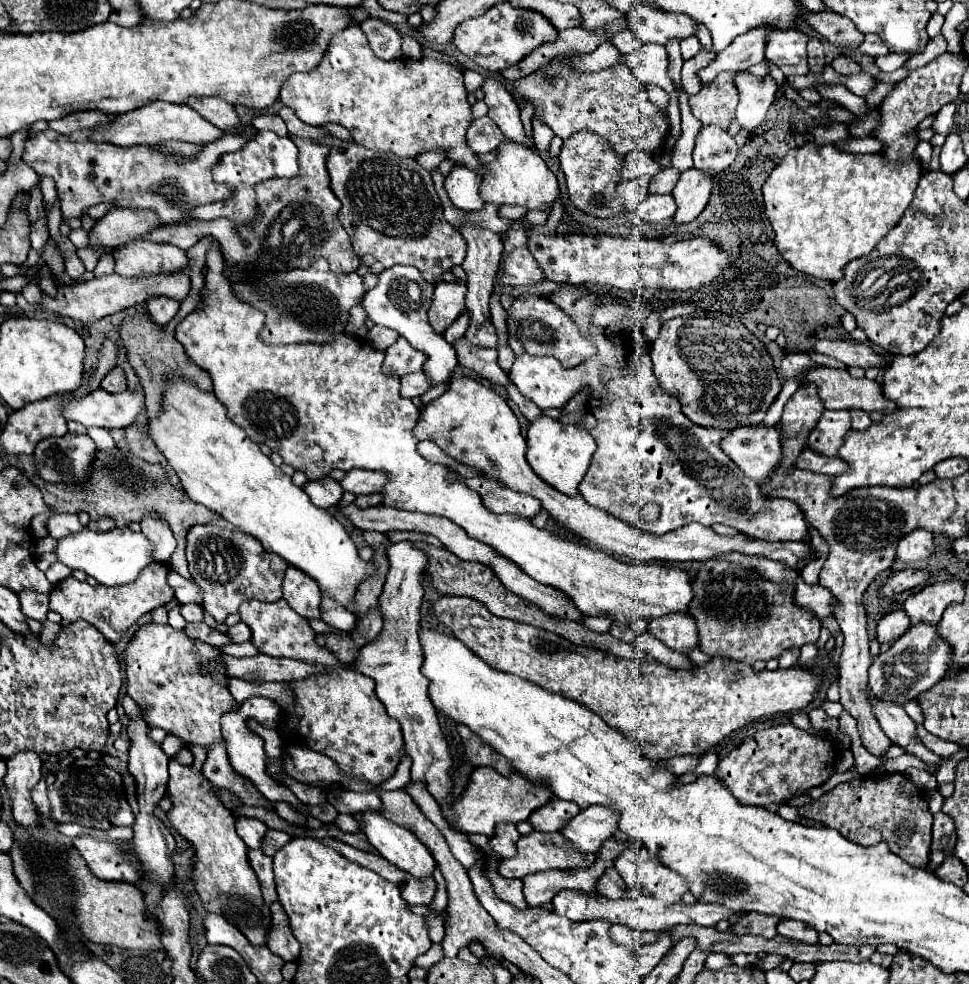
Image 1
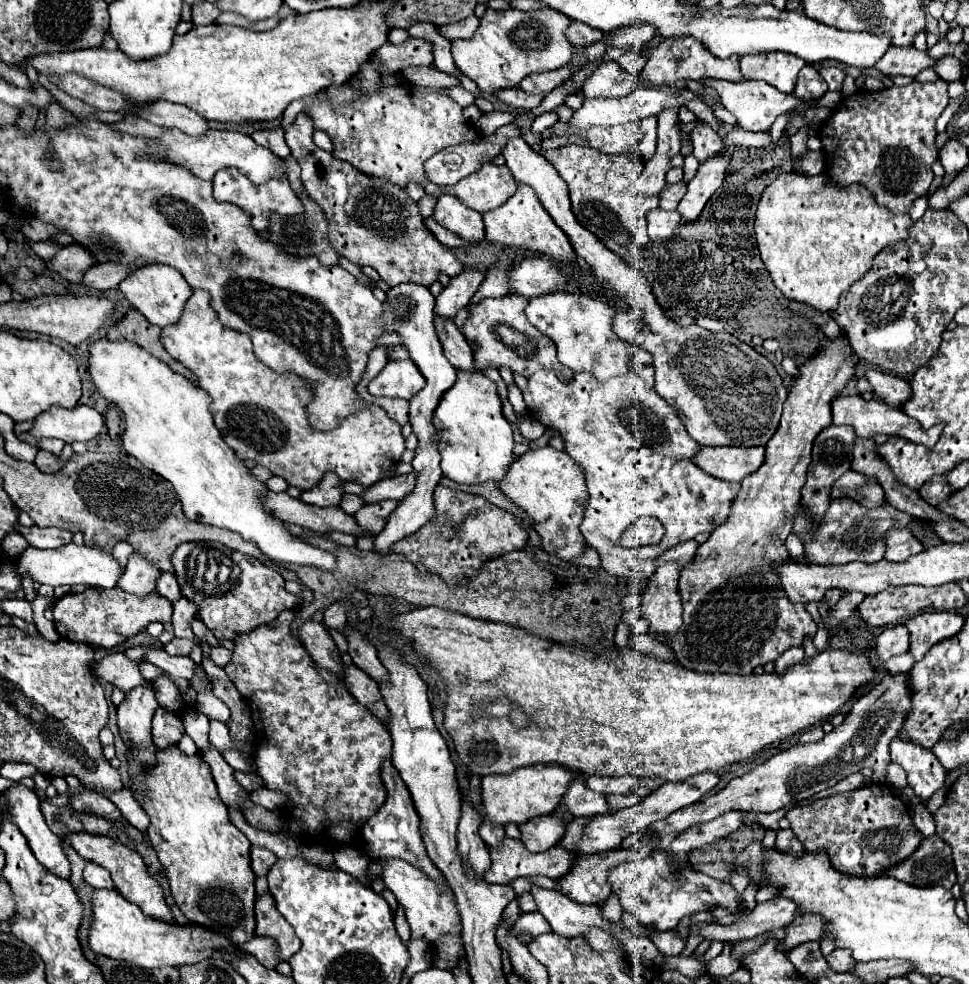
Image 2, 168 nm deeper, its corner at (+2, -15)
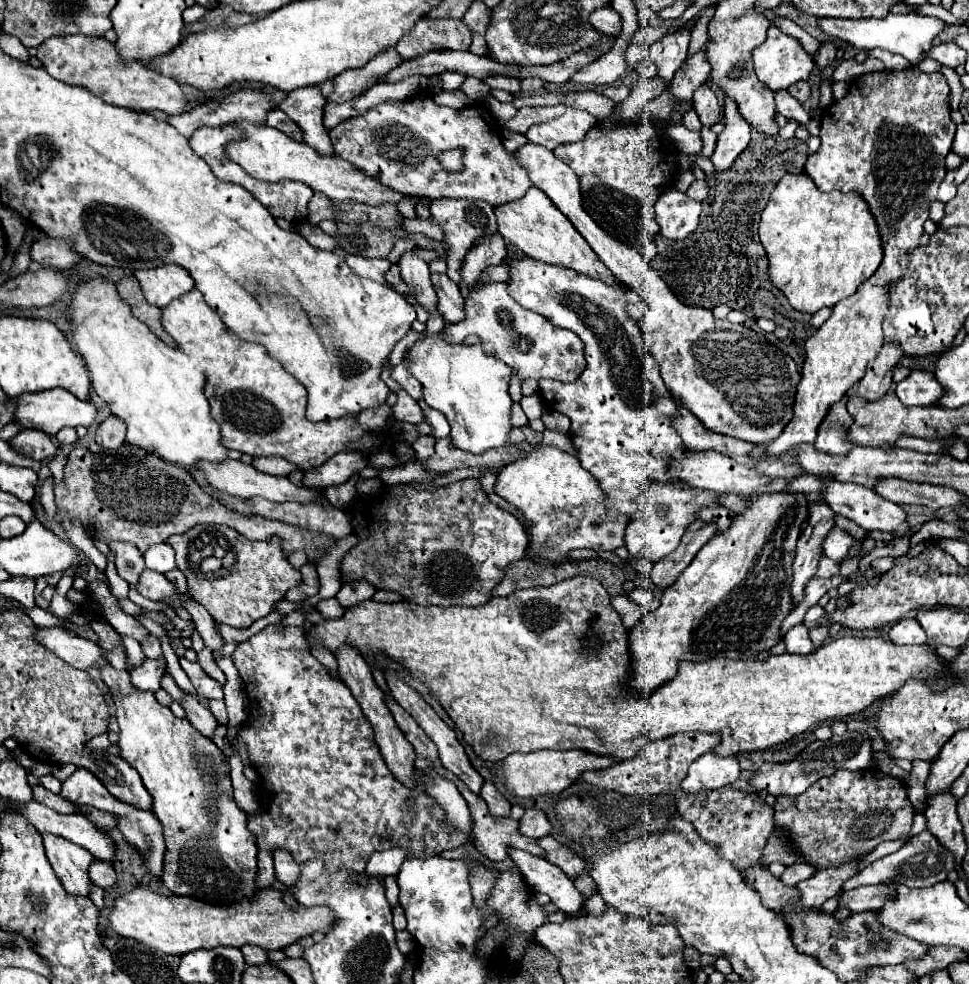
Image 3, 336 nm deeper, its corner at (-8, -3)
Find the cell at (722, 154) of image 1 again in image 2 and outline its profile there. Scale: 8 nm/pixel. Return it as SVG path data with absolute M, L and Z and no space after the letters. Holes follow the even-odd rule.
M699 120L697 126L693 128L691 142L693 142L693 156L699 162L703 162L709 156L715 156L717 152L723 152L725 150L719 134L709 124L705 124L703 120Z

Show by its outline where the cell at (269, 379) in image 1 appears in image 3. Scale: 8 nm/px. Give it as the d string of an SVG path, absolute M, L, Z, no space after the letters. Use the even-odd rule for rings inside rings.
M193 288L179 300L173 300L167 308L163 308L163 328L173 336L173 340L179 344L179 350L199 358L199 362L205 366L205 396L211 404L211 416L219 422L221 432L223 432L223 446L231 450L239 450L243 454L251 454L253 458L259 456L283 456L301 470L311 470L315 466L321 466L327 458L335 456L337 452L349 450L349 444L357 442L365 430L357 422L357 414L339 418L339 420L327 420L313 424L305 418L305 406L307 406L307 396L305 396L305 386L299 384L285 368L265 352L263 346L251 344L247 340L239 340L233 336L229 328L225 328L223 320L219 320L219 314L209 308L203 300L203 294Z

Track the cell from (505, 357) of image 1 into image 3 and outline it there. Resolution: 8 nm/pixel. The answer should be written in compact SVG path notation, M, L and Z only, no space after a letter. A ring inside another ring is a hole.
M525 396L525 398L521 398L521 406L523 406L527 418L541 418L541 412L543 412L541 398L537 398L537 396Z

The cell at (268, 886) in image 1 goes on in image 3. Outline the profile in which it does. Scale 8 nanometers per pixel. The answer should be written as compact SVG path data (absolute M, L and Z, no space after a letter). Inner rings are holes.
M305 936L305 938L289 944L287 948L283 948L283 952L285 952L287 958L301 958L301 956L303 956L303 950L309 948L311 944L313 944L313 938L311 938L311 936Z

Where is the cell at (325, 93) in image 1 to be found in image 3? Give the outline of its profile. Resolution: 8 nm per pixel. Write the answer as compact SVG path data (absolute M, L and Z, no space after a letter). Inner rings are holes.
M413 94L403 102L381 102L357 118L343 120L339 126L335 126L329 132L329 136L335 146L335 154L339 158L355 164L355 168L367 172L367 176L371 176L373 180L379 180L383 186L395 188L401 194L415 194L419 198L431 198L431 200L441 196L469 198L501 206L525 196L527 188L531 186L531 180L527 176L527 170L515 160L515 156L503 148L500 131L500 125L495 122L495 118L487 109L467 106L455 110L449 106L437 106L433 96L429 94ZM451 148L465 150L463 172L447 172L437 162L437 154L441 150L451 150Z

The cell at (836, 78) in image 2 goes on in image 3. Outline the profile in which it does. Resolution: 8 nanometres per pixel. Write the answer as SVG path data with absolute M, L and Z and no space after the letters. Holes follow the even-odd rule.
M821 44L817 56L814 56L813 59L819 68L823 70L835 60L835 46L831 46L831 44Z

